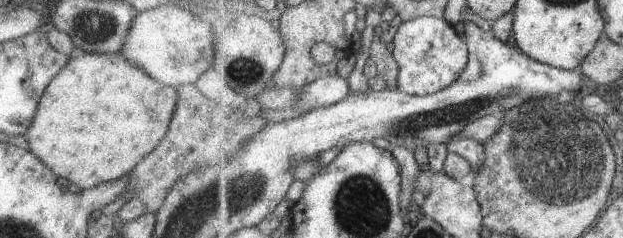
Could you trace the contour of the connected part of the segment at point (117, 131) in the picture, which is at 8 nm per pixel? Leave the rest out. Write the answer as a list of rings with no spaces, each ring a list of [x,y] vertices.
[[[84,52],[81,57],[71,58],[67,65],[51,80],[47,89],[43,92],[37,111],[33,116],[31,125],[24,133],[24,138],[28,143],[28,149],[32,151],[56,177],[63,177],[70,181],[71,186],[75,185],[84,190],[85,188],[94,188],[99,184],[104,184],[120,177],[127,176],[130,171],[148,154],[151,153],[159,142],[167,135],[172,120],[172,115],[177,105],[177,90],[175,87],[166,86],[164,83],[159,83],[155,78],[152,78],[143,69],[133,65],[126,60],[119,52],[116,54],[96,54]]]

